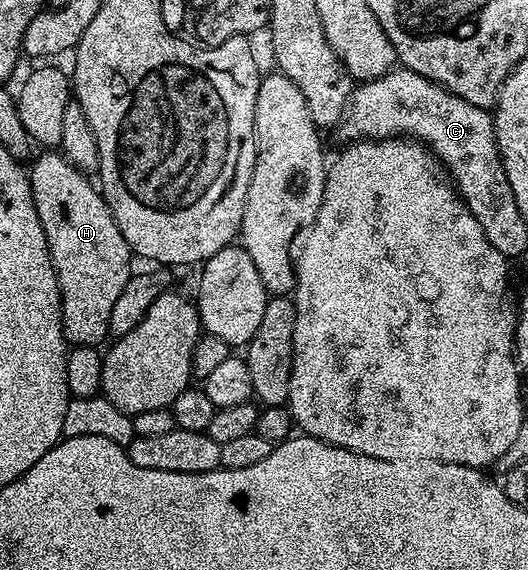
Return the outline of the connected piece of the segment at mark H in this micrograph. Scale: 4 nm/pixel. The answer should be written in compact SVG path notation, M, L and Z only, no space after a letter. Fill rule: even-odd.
M43 153L37 159L34 160L35 165L29 169L31 192L37 217L41 217L41 229L45 229L51 264L59 282L59 297L63 300L63 337L68 344L77 347L99 347L111 330L113 305L117 305L121 289L125 289L125 285L131 280L133 252L117 221L111 216L111 210L107 208L100 188L86 174L80 173L59 153Z

